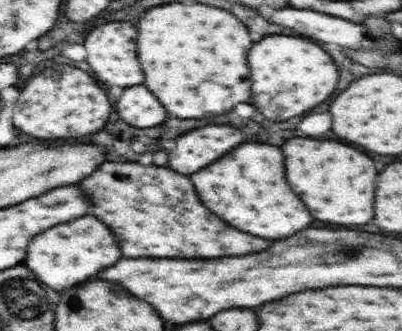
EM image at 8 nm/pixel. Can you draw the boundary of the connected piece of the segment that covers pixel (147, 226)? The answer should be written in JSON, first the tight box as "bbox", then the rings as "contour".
{"bbox":[80,162,270,258],"contour":[[[104,162],[80,186],[94,202],[94,216],[114,232],[126,258],[142,254],[152,258],[222,258],[260,252],[270,246],[268,240],[236,230],[220,220],[200,202],[190,178],[170,168],[142,166],[138,162]]]}

